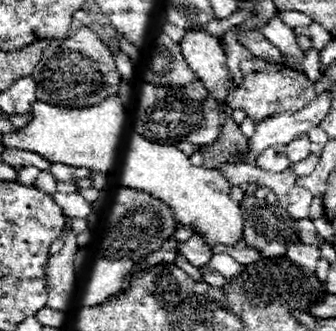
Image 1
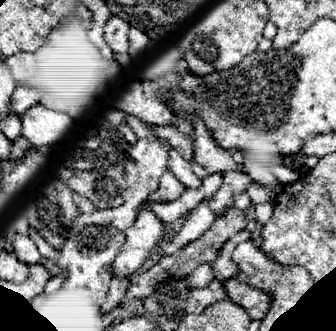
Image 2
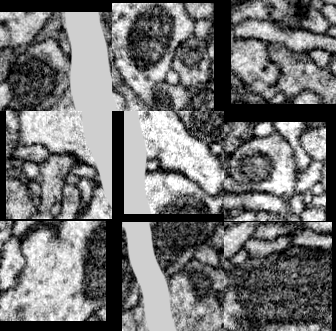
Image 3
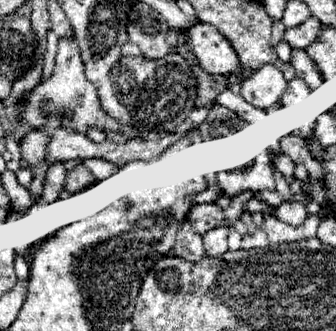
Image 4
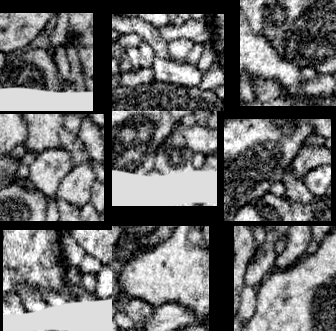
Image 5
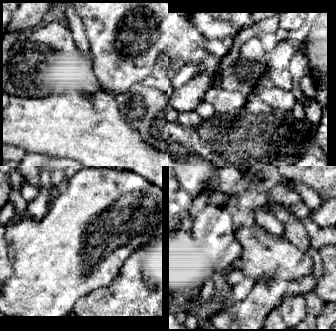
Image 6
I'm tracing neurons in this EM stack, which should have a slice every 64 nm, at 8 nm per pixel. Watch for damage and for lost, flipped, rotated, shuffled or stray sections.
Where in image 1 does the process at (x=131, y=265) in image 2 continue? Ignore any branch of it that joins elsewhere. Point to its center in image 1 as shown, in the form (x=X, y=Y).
(x=108, y=139)

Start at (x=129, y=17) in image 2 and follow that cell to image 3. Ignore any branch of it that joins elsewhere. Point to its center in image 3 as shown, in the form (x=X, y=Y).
(x=285, y=302)

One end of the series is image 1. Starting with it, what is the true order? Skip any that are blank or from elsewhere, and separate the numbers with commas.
1, 6, 3, 5, 4, 2

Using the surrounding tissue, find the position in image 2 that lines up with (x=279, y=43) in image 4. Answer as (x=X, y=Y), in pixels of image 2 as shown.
(x=11, y=147)

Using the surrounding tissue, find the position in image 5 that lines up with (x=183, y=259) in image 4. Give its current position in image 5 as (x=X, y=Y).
(x=285, y=192)

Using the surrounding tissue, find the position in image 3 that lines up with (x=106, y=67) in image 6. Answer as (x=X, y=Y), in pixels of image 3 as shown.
(x=130, y=66)

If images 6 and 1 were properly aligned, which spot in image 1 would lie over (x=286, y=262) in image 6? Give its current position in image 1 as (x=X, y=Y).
(x=292, y=93)

